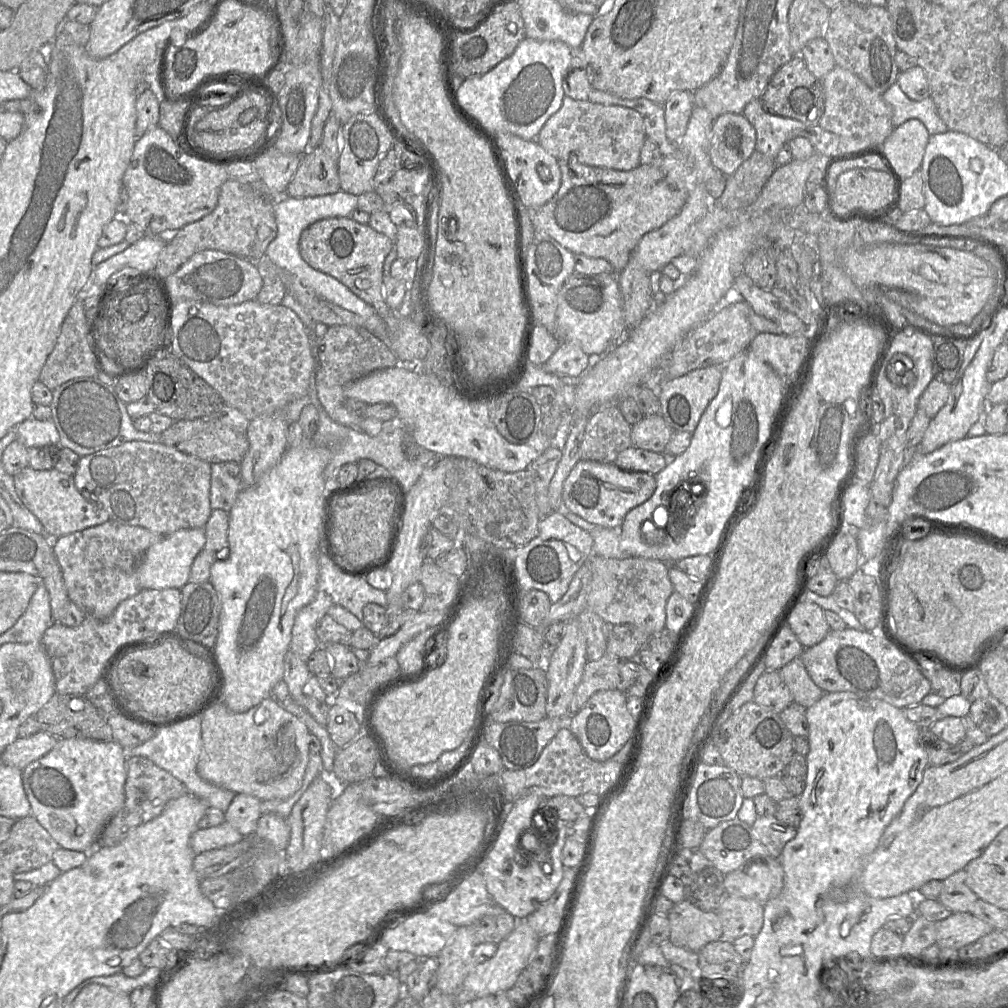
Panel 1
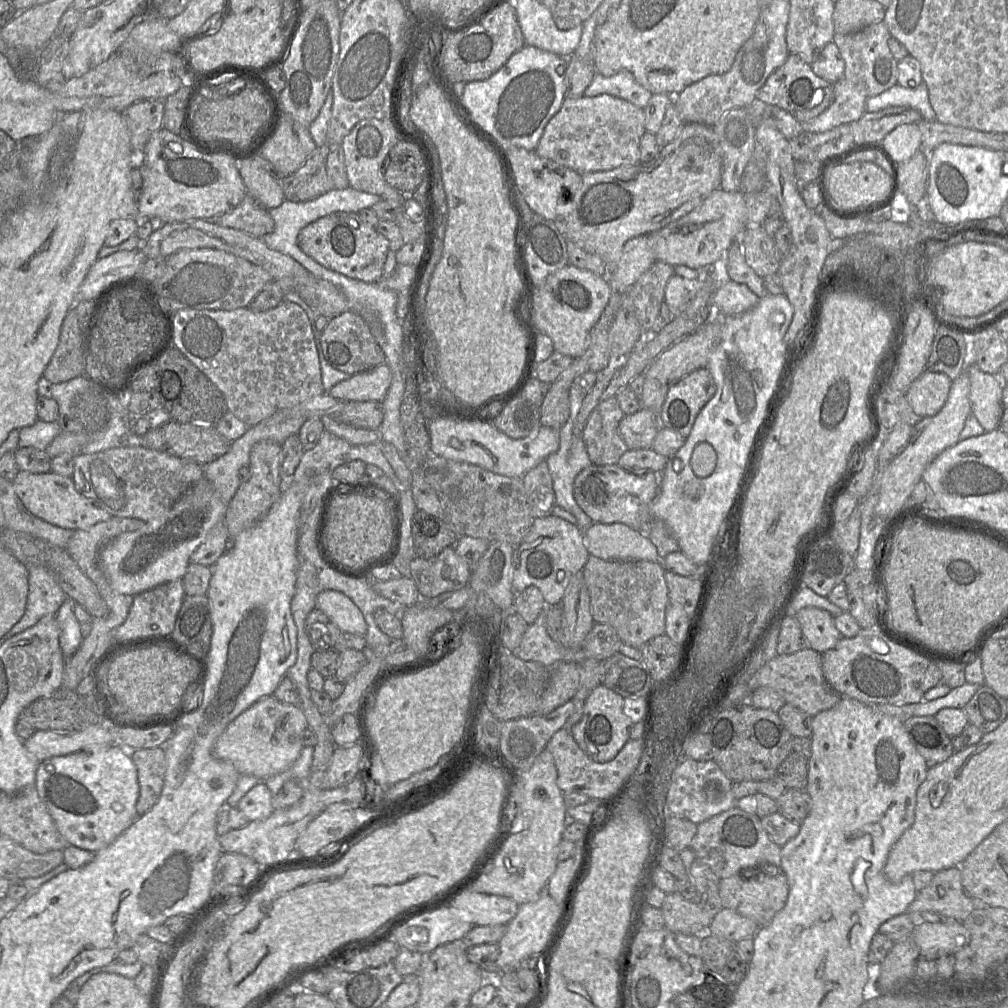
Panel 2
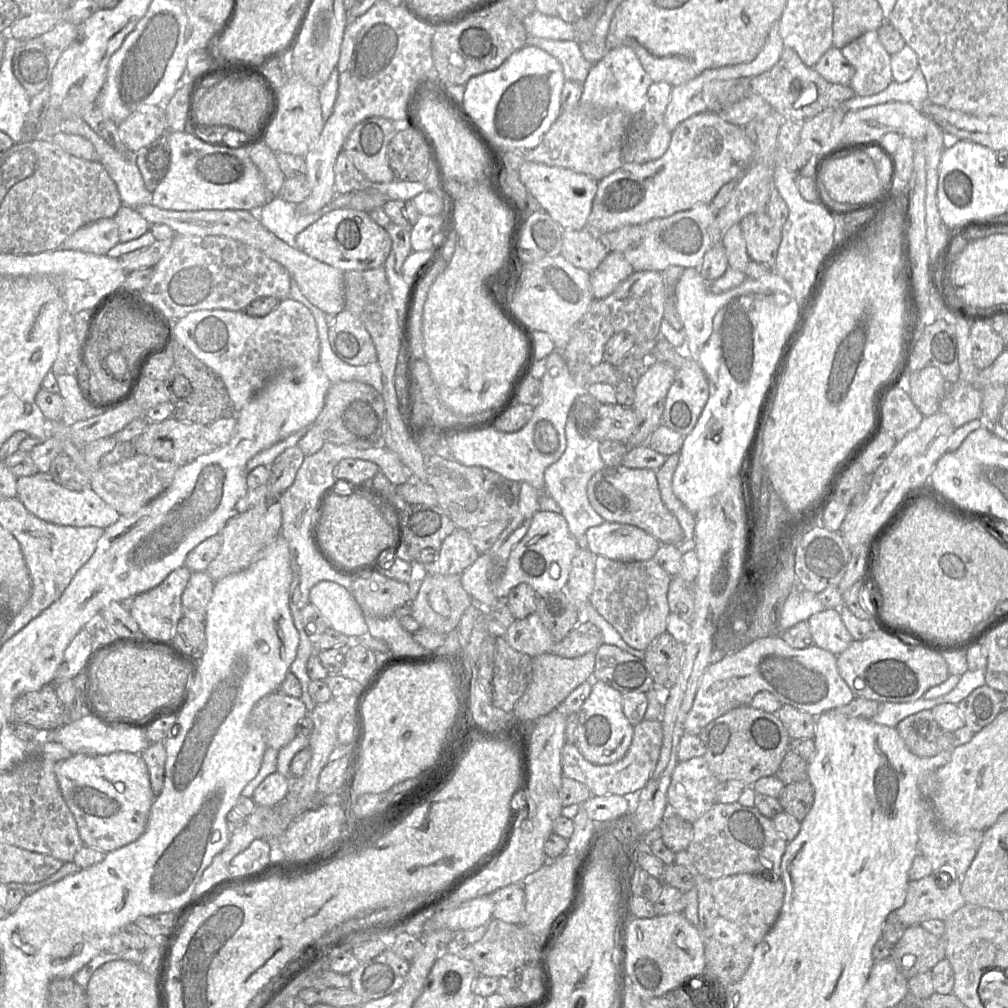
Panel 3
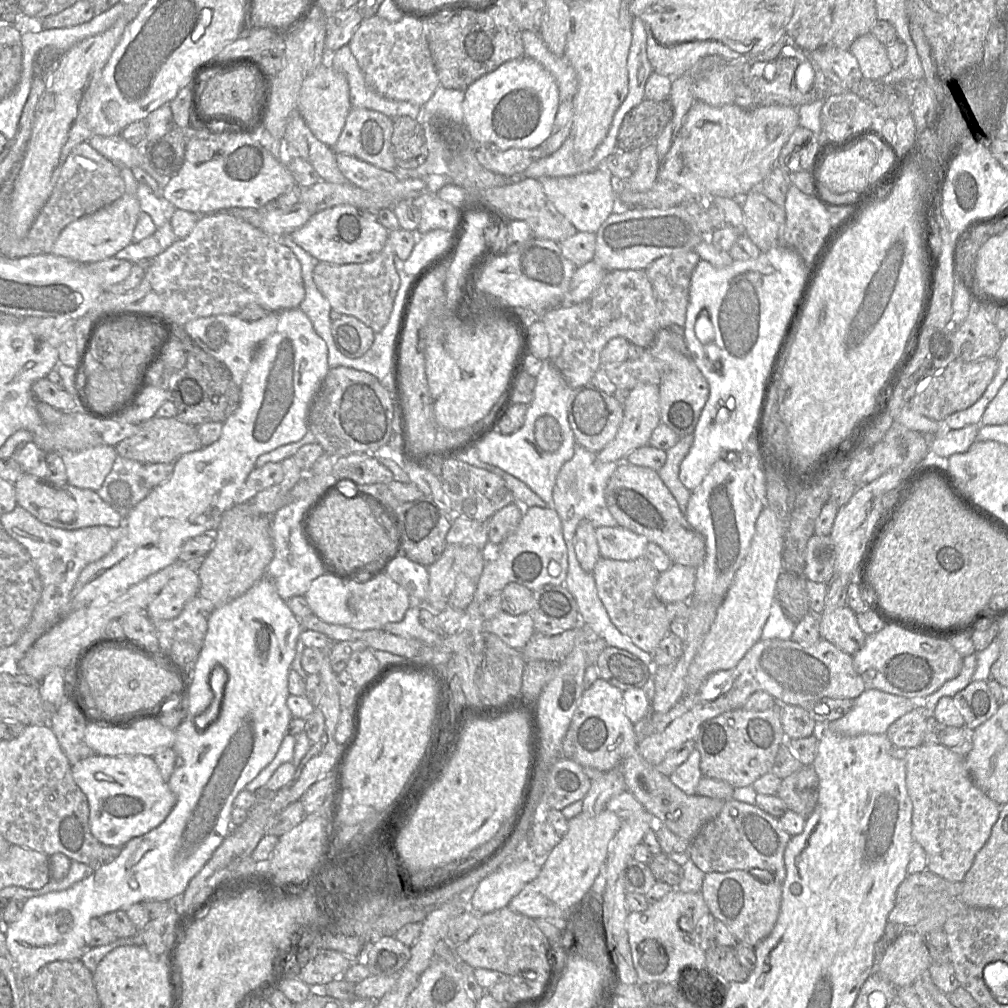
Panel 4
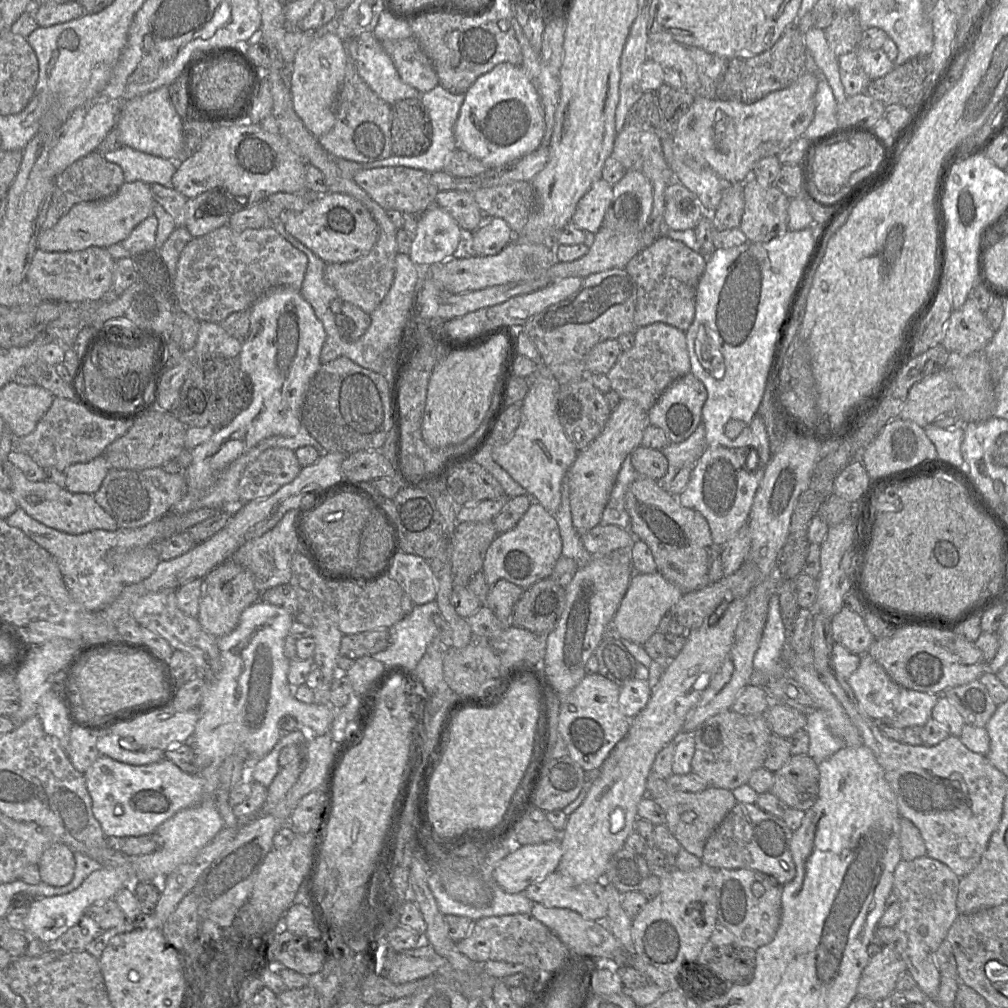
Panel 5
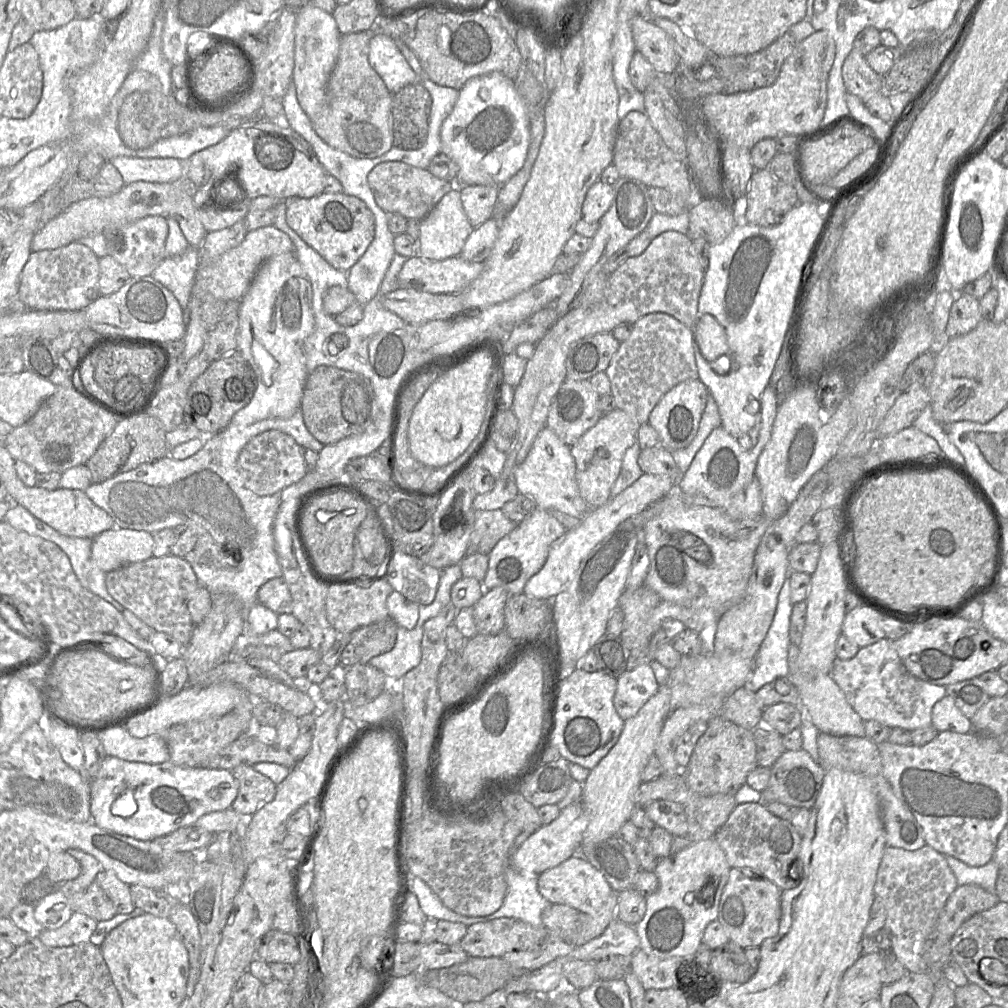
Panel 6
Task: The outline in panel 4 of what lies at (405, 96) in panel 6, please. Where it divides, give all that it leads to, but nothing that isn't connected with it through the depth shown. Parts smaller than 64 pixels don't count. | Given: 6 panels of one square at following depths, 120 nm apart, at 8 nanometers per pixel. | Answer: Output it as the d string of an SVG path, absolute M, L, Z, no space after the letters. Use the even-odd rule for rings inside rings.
M409 116L393 119L390 153L396 166L414 169L422 165L428 156L424 130L420 123Z

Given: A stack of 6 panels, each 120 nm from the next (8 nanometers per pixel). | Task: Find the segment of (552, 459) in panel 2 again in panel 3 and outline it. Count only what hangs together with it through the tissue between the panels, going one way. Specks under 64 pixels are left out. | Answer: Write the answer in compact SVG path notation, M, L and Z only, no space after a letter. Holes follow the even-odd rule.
M573 420L565 424L566 449L562 456L548 466L544 472L545 490L562 509L562 515L568 523L570 533L583 543L590 527L599 526L605 520L593 509L587 496L587 485L592 476L605 467L599 454L600 442L579 434Z

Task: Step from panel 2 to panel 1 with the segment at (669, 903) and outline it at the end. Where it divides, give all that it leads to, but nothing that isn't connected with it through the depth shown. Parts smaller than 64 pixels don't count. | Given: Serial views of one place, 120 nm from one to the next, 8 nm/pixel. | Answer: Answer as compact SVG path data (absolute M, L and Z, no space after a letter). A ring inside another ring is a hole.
M688 900L676 903L668 919L670 941L675 946L699 952L706 944L723 938L723 926L717 911L702 911Z

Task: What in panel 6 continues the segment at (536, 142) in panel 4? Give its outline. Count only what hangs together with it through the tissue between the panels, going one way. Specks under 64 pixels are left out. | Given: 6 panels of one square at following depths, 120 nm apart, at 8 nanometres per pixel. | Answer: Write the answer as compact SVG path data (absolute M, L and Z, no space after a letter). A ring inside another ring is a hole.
M500 72L470 79L459 90L456 104L442 124L441 153L452 159L459 168L455 185L502 186L524 165L530 143L530 119L513 80Z

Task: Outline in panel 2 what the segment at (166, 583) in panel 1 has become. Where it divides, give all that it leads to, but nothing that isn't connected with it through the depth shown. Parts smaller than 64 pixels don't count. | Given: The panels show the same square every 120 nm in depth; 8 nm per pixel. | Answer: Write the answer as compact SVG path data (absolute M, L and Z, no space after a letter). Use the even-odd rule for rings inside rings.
M202 478L190 487L163 515L133 532L124 533L99 553L99 566L111 587L120 594L139 595L165 583L182 579L191 554L205 541L209 531L224 521L227 506L213 486Z

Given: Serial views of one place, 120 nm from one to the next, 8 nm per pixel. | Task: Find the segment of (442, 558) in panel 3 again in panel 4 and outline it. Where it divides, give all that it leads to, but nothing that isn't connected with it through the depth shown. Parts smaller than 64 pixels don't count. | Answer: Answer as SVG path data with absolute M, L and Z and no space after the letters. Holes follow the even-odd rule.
M459 516L446 536L447 544L473 545L483 550L488 543L489 520L477 521Z

